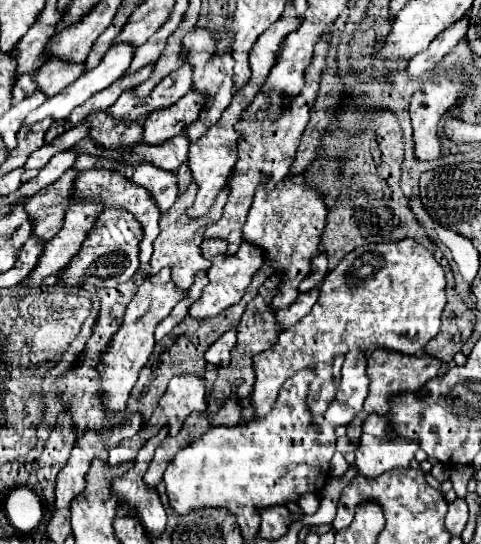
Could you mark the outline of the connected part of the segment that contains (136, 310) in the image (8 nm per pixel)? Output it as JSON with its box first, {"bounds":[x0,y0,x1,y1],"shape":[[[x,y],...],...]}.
{"bounds":[96,268,184,418],"shape":[[[162,268],[156,276],[146,278],[144,284],[138,288],[136,296],[132,298],[132,302],[126,308],[120,330],[112,336],[112,340],[108,342],[104,352],[100,354],[98,366],[96,366],[96,372],[100,376],[100,386],[102,386],[100,400],[102,400],[106,418],[114,416],[116,412],[126,410],[130,390],[138,380],[138,372],[148,362],[148,356],[154,350],[154,344],[156,344],[154,328],[172,312],[172,308],[182,298],[184,298],[184,292],[178,290],[174,286],[174,282],[170,280],[170,268]]]}

